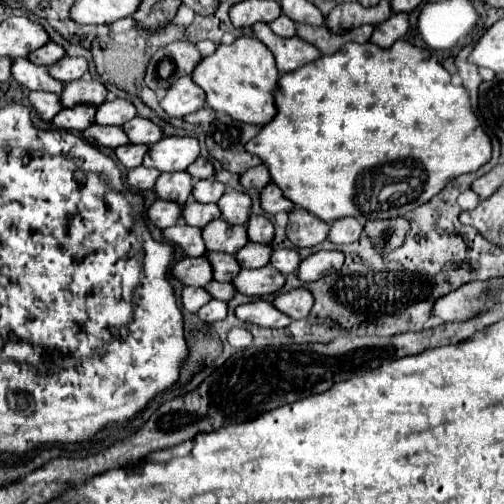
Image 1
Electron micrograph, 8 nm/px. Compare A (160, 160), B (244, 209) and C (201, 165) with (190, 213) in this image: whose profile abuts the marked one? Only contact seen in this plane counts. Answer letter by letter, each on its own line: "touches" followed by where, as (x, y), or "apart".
A: apart
B: touches (220, 209)
C: apart

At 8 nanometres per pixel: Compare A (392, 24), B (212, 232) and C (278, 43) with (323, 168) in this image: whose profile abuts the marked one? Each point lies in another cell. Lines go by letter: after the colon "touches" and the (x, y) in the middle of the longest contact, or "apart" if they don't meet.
A: touches (385, 46)
B: apart
C: touches (300, 66)

